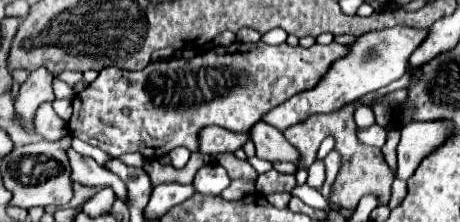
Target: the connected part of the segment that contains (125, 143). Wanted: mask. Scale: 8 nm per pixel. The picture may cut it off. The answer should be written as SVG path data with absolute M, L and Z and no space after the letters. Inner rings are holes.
M234 42L230 46L216 46L206 54L194 56L190 60L172 58L172 60L150 62L140 72L124 72L120 68L108 66L98 72L98 78L92 84L88 84L80 94L74 96L72 104L74 106L78 104L78 110L70 118L68 128L70 128L70 134L78 136L90 146L104 150L112 158L118 158L124 152L140 152L144 158L160 158L176 146L186 146L188 150L196 152L198 132L204 126L216 124L232 132L248 132L252 124L256 124L272 108L276 108L278 104L282 104L284 100L288 100L298 92L314 88L320 76L328 70L328 64L344 56L344 52L346 52L346 46L340 46L336 42L328 46L314 44L310 48L302 48L302 46L294 48L286 42L280 46L268 46L264 42L256 42L256 44ZM122 108L128 108L130 114L122 116L120 114Z

